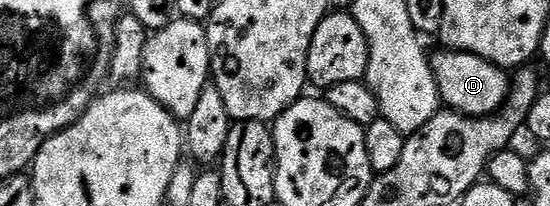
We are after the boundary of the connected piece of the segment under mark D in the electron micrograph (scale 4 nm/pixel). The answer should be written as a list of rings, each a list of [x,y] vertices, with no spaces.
[[[441,48],[438,51],[431,58],[433,75],[441,93],[441,101],[448,109],[471,118],[483,118],[497,113],[505,105],[511,78],[502,67],[462,50]]]

